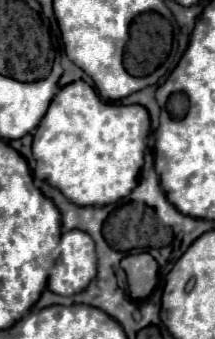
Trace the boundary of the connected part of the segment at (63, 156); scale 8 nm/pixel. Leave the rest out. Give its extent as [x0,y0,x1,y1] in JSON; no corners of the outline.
[33,82,149,206]

